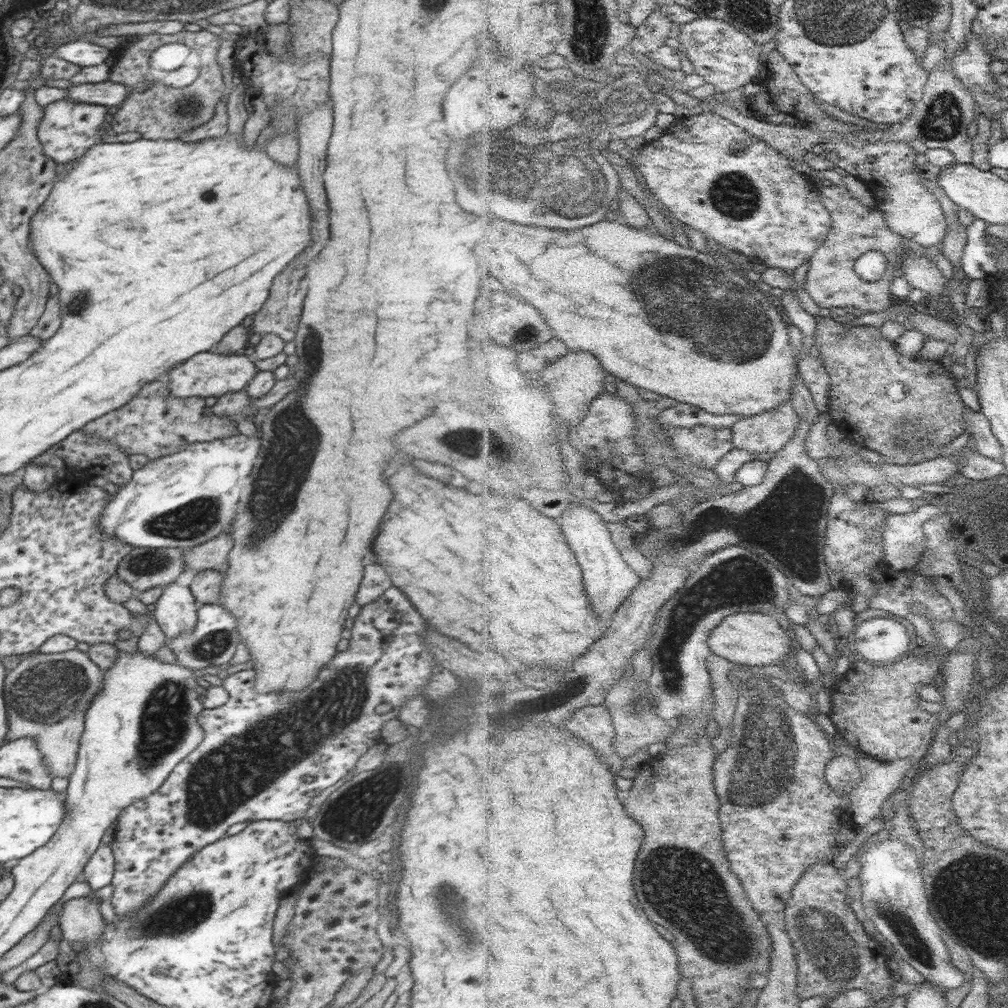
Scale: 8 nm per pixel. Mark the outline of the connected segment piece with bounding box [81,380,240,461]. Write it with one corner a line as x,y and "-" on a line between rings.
150,382
119,409
104,414
100,420
91,420
81,430
87,436
98,436
111,445
118,445
128,456
143,454
150,461
184,450
195,442
210,442
240,434
236,429
238,420
218,414
204,415
204,399
200,396
176,398
169,393
168,383

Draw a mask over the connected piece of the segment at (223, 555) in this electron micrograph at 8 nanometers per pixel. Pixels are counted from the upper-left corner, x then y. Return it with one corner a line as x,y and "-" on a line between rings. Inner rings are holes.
227,531
208,542
185,550
185,570
213,570
223,573
228,570
228,553
234,543

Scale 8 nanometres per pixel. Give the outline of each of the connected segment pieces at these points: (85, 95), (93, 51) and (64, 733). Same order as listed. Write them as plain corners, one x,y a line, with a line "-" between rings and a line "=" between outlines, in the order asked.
112,81
73,85
66,88
67,98
77,103
118,107
127,98
128,87
=
66,40
51,48
50,53
58,54
64,60
81,67
104,64
112,50
90,43
88,40
=
68,650
57,654
34,653
6,675
3,698
7,710
7,742
34,738
53,778
69,778
74,770
84,717
103,683
103,670
86,653

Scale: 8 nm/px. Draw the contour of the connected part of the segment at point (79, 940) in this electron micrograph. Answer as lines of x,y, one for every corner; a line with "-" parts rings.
89,897
67,900
58,921
63,939
77,950
99,940
107,925
99,910
98,902
92,902

